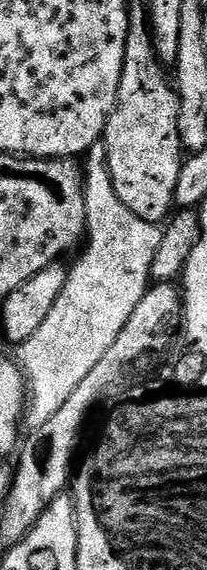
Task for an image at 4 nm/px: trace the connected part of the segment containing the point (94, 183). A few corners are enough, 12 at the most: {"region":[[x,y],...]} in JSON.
{"region":[[85,154],[87,250],[18,346],[40,429],[113,347],[164,230]]}

